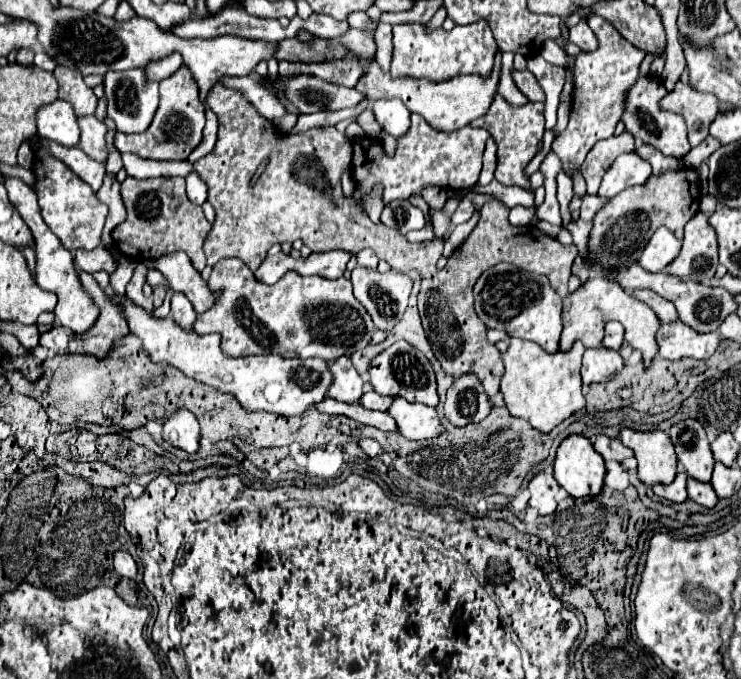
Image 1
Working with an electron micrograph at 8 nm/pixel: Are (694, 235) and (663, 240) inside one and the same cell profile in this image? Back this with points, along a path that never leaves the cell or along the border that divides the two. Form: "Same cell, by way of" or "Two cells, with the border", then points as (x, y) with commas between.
Two cells, with the border (666, 273), (669, 264), (674, 262), (678, 253), (680, 253), (682, 241)

